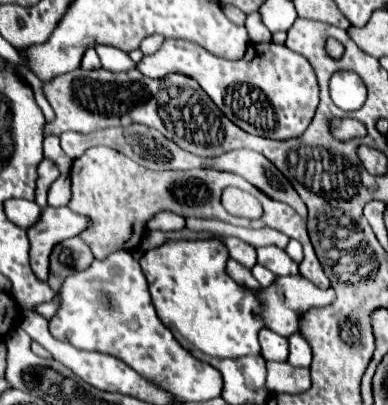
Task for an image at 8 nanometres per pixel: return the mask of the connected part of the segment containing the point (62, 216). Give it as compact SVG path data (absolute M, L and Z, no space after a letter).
M44 207L40 219L28 227L30 265L38 279L48 277L48 255L54 245L68 237L76 237L88 227L88 219L72 213L68 207Z

